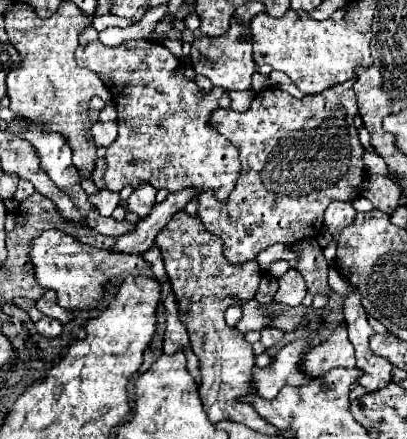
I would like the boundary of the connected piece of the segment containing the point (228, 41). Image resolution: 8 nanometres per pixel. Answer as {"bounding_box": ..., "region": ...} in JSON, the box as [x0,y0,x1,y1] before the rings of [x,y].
{"bounding_box":[191,16,255,90],"region":[[[233,16],[233,24],[229,26],[229,32],[225,36],[217,38],[197,38],[191,44],[191,58],[195,64],[195,72],[207,76],[213,86],[221,86],[223,90],[251,90],[251,74],[255,72],[253,62],[253,38],[241,40],[241,32],[247,32],[243,24]]]}

